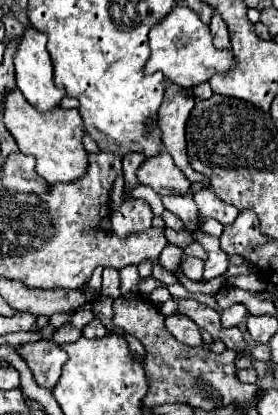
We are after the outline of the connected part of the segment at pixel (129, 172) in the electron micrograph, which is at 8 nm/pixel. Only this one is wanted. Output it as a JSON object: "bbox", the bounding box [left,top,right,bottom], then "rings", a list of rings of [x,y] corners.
{"bbox":[122,152,146,198],"rings":[[[136,152],[126,154],[126,156],[122,158],[122,162],[124,162],[124,178],[126,178],[126,198],[130,198],[128,192],[134,190],[134,186],[140,184],[136,172],[138,172],[138,166],[140,166],[144,160],[146,160],[144,154],[136,154]]]}

